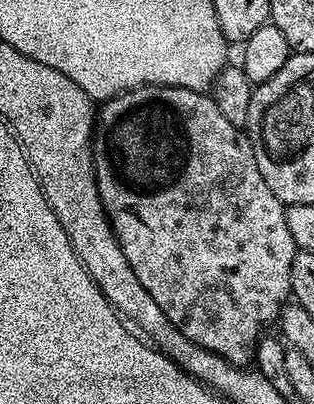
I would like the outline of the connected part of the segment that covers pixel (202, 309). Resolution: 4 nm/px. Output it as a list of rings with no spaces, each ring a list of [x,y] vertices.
[[[143,86],[115,94],[99,107],[96,128],[92,135],[92,163],[104,213],[108,215],[118,244],[130,268],[134,268],[134,276],[138,276],[142,288],[150,292],[151,298],[158,303],[158,308],[166,312],[170,324],[174,324],[174,328],[178,328],[182,336],[190,336],[194,344],[202,344],[202,348],[218,352],[218,356],[230,360],[236,366],[247,367],[255,359],[256,344],[271,327],[268,325],[271,322],[273,325],[279,319],[284,305],[292,298],[290,268],[294,264],[298,249],[286,224],[286,207],[278,200],[278,196],[274,196],[274,192],[270,192],[266,180],[262,180],[262,172],[258,172],[258,160],[254,160],[254,148],[247,133],[241,127],[230,124],[226,116],[222,116],[222,111],[218,104],[214,104],[211,93],[177,86]]]

